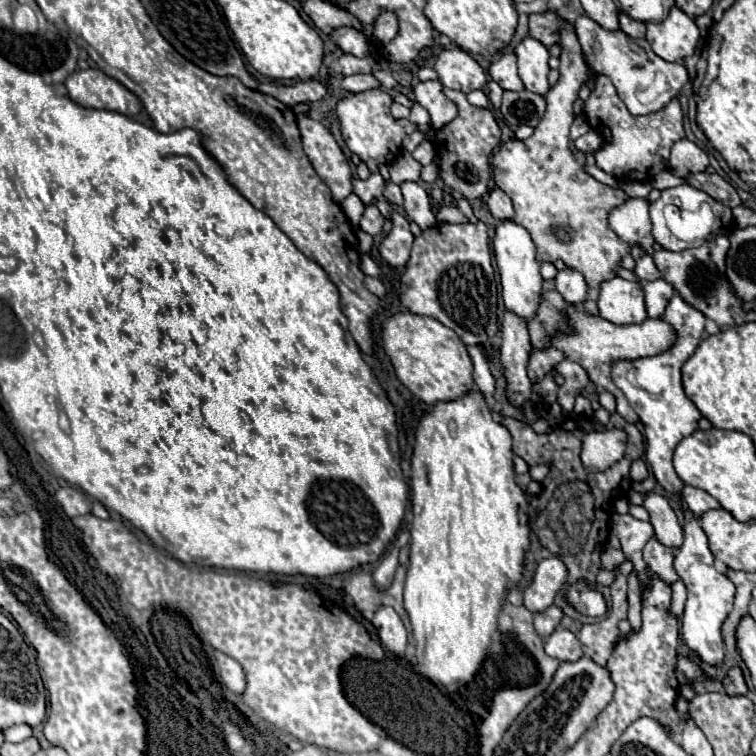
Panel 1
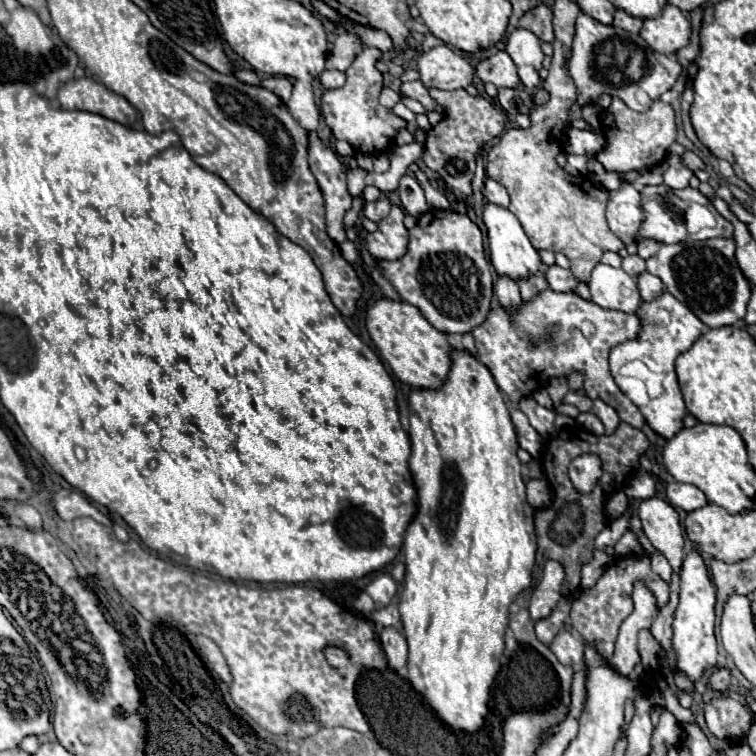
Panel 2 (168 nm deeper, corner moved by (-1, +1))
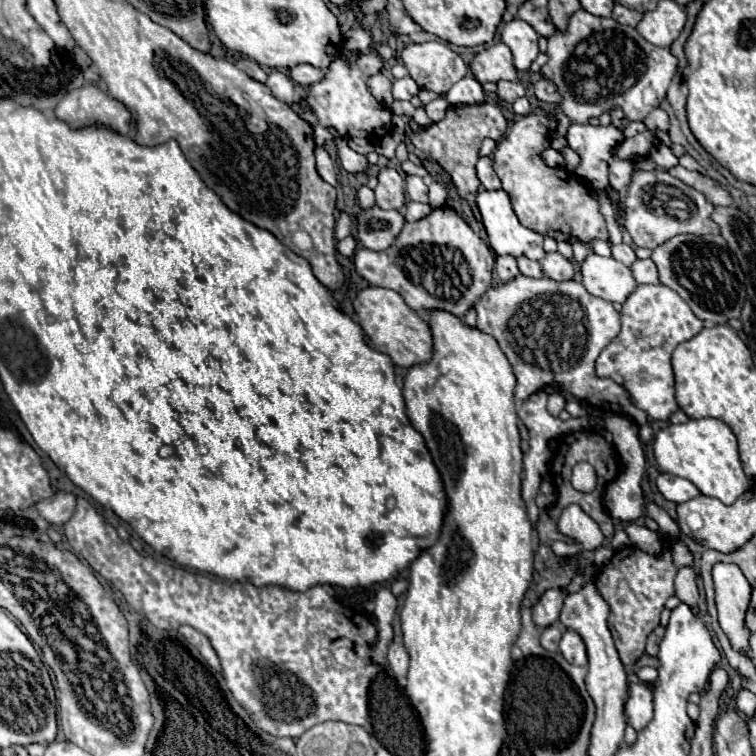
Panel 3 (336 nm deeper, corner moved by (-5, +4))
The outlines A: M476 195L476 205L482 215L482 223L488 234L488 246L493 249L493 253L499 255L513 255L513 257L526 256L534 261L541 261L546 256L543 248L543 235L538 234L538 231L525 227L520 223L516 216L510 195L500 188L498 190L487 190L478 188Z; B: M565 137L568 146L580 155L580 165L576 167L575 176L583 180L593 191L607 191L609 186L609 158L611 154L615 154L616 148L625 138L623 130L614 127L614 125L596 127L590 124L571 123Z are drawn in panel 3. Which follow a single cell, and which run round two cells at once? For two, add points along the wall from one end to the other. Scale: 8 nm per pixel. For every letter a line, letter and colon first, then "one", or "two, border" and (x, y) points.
A: one
B: one

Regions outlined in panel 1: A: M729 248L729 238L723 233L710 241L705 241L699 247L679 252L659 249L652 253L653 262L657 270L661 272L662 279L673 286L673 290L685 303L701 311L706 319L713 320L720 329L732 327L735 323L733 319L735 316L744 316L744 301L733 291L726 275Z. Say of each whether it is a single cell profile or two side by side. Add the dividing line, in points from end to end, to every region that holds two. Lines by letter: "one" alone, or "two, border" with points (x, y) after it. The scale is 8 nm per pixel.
A: one

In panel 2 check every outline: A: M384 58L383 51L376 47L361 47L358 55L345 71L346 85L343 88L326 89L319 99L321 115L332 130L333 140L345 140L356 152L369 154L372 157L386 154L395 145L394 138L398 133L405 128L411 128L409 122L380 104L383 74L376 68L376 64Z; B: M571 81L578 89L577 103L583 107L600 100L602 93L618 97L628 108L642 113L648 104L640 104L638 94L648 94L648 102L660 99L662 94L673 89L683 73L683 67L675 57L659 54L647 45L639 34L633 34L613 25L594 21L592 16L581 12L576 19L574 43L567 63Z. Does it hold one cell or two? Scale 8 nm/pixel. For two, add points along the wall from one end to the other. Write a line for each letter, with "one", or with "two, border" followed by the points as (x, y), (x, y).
A: one
B: one

